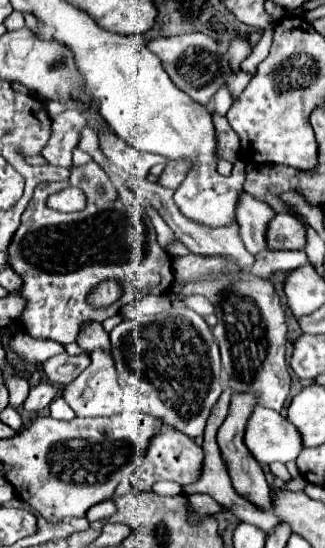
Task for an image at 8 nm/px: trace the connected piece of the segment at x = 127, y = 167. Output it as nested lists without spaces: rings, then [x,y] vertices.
[[[114,134],[100,136],[100,150],[114,166],[118,166],[120,170],[124,170],[130,176],[146,176],[154,164],[164,162],[162,158],[156,158],[154,154],[144,154],[132,146],[124,146],[120,136],[116,138]]]

